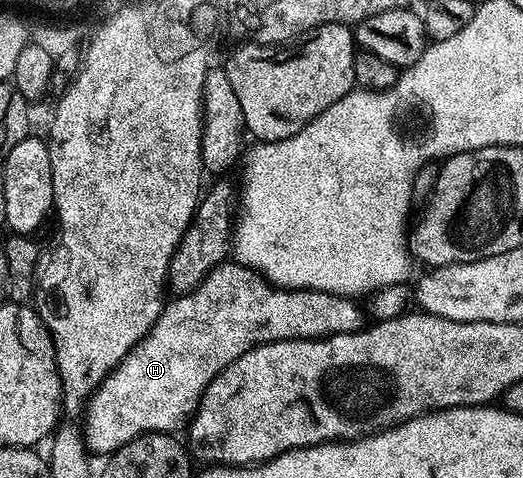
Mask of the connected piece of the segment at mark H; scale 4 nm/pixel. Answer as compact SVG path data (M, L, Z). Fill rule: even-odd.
M224 261L215 267L214 270L207 275L205 281L201 281L201 285L195 291L189 292L187 295L180 295L172 298L164 306L163 313L158 321L155 322L153 329L146 337L135 346L129 354L123 358L122 362L115 367L108 376L107 380L100 385L94 395L91 396L86 404L85 412L87 411L87 427L84 428L84 438L87 440L88 448L92 452L95 451L102 457L110 456L112 453L119 450L129 441L133 441L138 435L148 433L179 433L179 430L184 430L185 425L190 424L199 403L203 400L205 389L219 374L224 371L233 361L237 361L237 357L241 357L247 351L252 351L254 347L260 343L272 343L273 341L285 341L286 339L325 339L333 335L344 335L350 331L360 330L364 326L364 312L361 310L354 298L346 295L334 295L328 291L308 291L306 289L292 289L289 287L276 287L268 282L267 276L254 271L253 268L247 267L244 263L238 261Z

